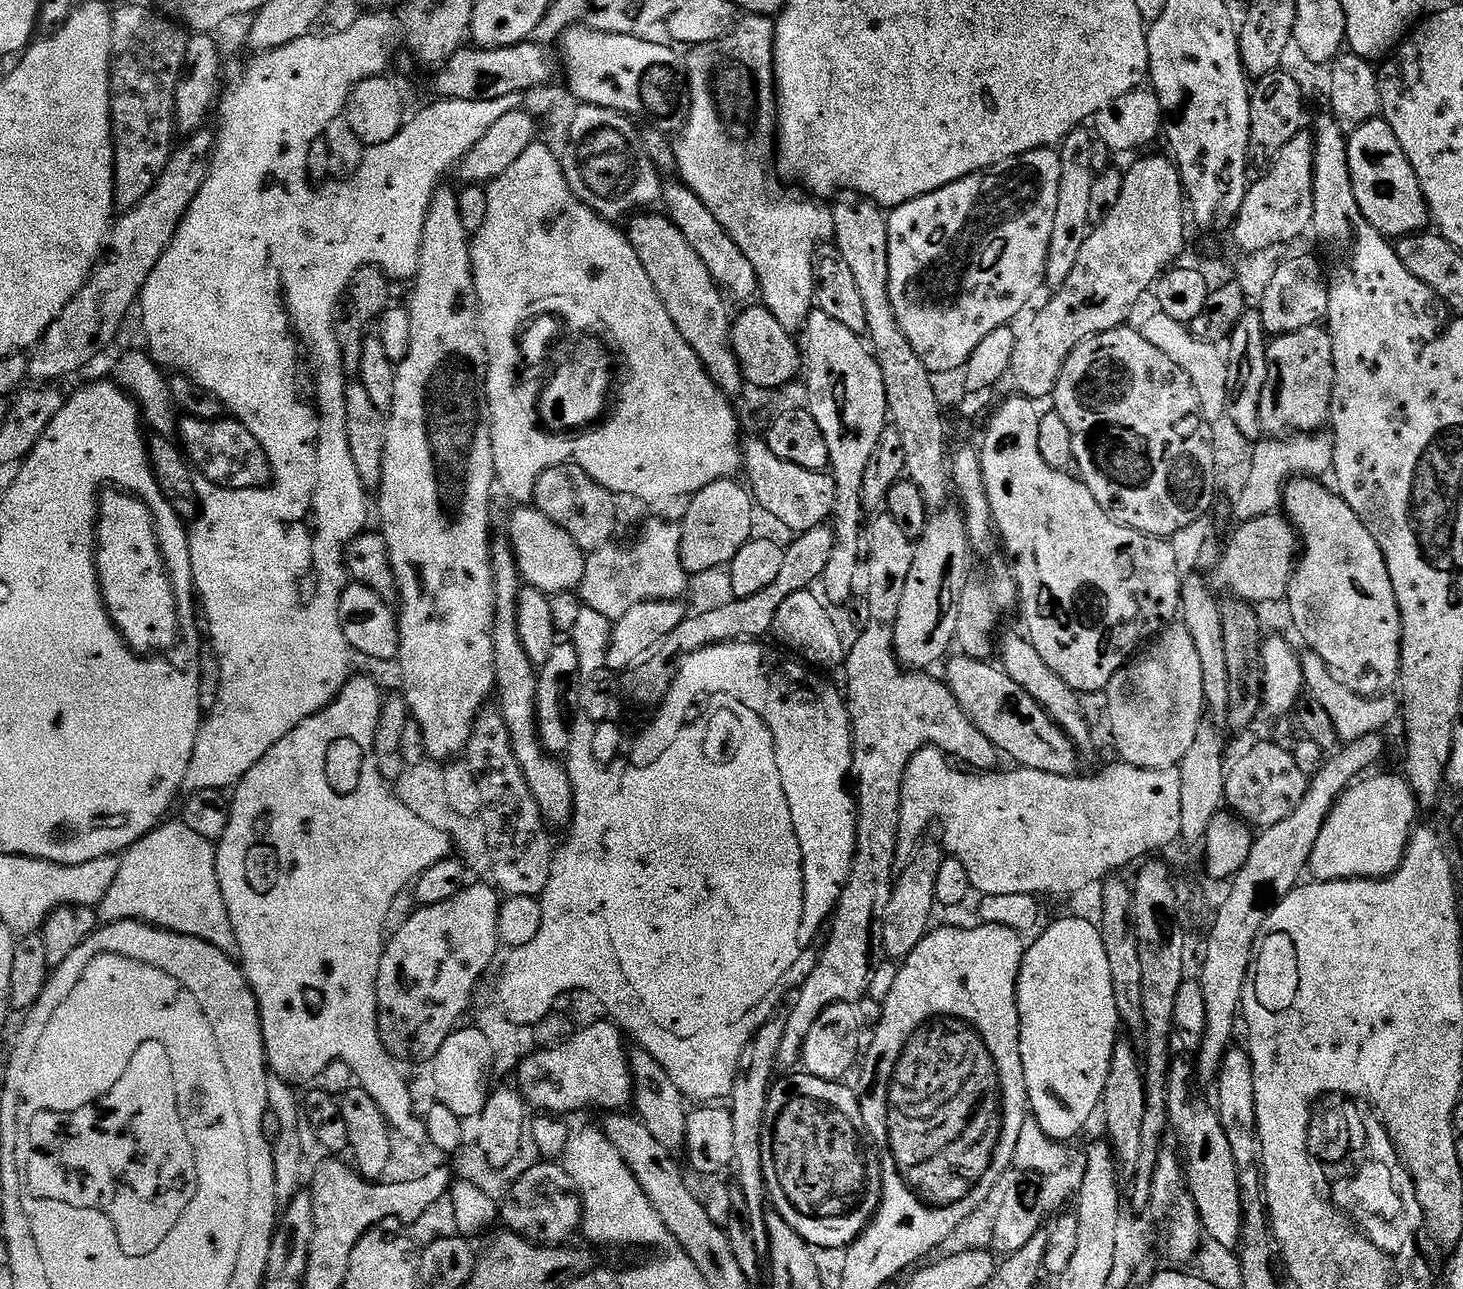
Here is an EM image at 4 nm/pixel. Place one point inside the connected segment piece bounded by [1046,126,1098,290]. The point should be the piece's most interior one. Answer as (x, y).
(1072, 221)

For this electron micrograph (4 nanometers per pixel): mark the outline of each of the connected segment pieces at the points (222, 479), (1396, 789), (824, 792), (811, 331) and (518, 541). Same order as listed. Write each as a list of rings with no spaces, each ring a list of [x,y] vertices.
[[[190,416],[181,419],[178,444],[191,467],[219,488],[250,490],[266,488],[272,482],[272,467],[268,464],[266,450],[262,450],[258,438],[254,438],[254,434],[235,418],[199,420]]]
[[[1401,775],[1374,777],[1351,785],[1323,824],[1309,860],[1315,881],[1384,879],[1400,868],[1415,829],[1419,805]]]
[[[729,642],[723,644],[710,645],[708,648],[698,649],[688,656],[683,657],[679,661],[678,671],[675,680],[681,684],[712,684],[712,679],[718,678],[718,683],[723,692],[736,692],[736,696],[740,696],[740,700],[744,700],[744,704],[748,704],[748,708],[753,708],[755,712],[760,712],[760,717],[770,725],[772,732],[776,732],[776,744],[780,751],[780,772],[784,772],[784,780],[788,780],[788,796],[792,796],[792,808],[796,808],[796,820],[800,820],[800,866],[804,870],[804,876],[808,876],[808,909],[805,916],[802,917],[802,926],[800,927],[801,937],[809,938],[815,934],[820,925],[831,917],[836,901],[839,900],[842,890],[848,881],[848,875],[852,869],[854,862],[854,854],[856,853],[856,801],[853,793],[850,791],[850,773],[852,771],[852,718],[848,714],[848,706],[845,697],[832,684],[827,684],[820,675],[815,671],[809,670],[799,659],[788,658],[792,660],[783,660],[778,653],[772,648],[767,648],[764,642]]]
[[[813,310],[808,315],[802,332],[806,340],[806,404],[819,435],[822,434],[830,462],[828,468],[835,482],[835,506],[832,508],[834,546],[821,576],[820,587],[822,586],[823,597],[829,605],[844,606],[854,595],[852,588],[856,584],[858,570],[860,568],[861,571],[862,568],[862,514],[865,515],[866,512],[862,502],[862,483],[870,457],[888,426],[888,399],[881,367],[859,333],[846,330],[842,322],[834,322],[830,314],[819,310]]]
[[[520,506],[516,513],[508,520],[508,533],[506,539],[512,546],[512,552],[516,556],[516,565],[520,571],[520,579],[529,588],[537,588],[545,594],[558,592],[576,592],[584,577],[584,562],[586,553],[574,542],[574,538],[562,526],[550,522],[546,514],[542,514],[535,506]]]

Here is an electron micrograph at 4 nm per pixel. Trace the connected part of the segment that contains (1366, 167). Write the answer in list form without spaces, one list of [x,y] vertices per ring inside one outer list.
[[[1377,118],[1358,126],[1348,136],[1348,165],[1354,198],[1358,198],[1360,212],[1386,238],[1401,238],[1413,233],[1423,233],[1430,224],[1428,199],[1424,196],[1422,186],[1418,182],[1418,174],[1414,166],[1410,166],[1410,158],[1402,150],[1402,142],[1394,138],[1394,130],[1382,119]]]

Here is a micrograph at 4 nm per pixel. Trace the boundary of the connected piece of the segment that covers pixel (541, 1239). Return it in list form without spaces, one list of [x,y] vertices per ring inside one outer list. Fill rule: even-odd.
[[[539,1162],[540,1164],[536,1164],[533,1168],[528,1168],[525,1170],[524,1173],[521,1174],[520,1177],[517,1178],[516,1181],[512,1184],[512,1189],[508,1192],[508,1197],[505,1198],[504,1202],[499,1205],[499,1219],[504,1224],[503,1227],[510,1232],[517,1232],[520,1237],[524,1240],[531,1240],[534,1244],[550,1244],[553,1246],[560,1246],[563,1245],[565,1242],[571,1241],[568,1240],[571,1238],[572,1235],[576,1232],[576,1227],[581,1227],[582,1224],[582,1209],[580,1206],[580,1193],[576,1191],[576,1184],[570,1178],[570,1174],[561,1166],[559,1163],[556,1162]]]

